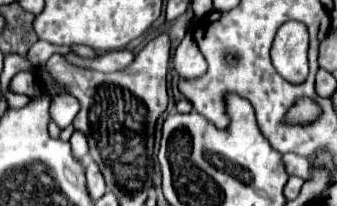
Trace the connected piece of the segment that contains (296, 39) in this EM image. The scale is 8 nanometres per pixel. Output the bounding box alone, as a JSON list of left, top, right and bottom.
[272,21,309,84]

